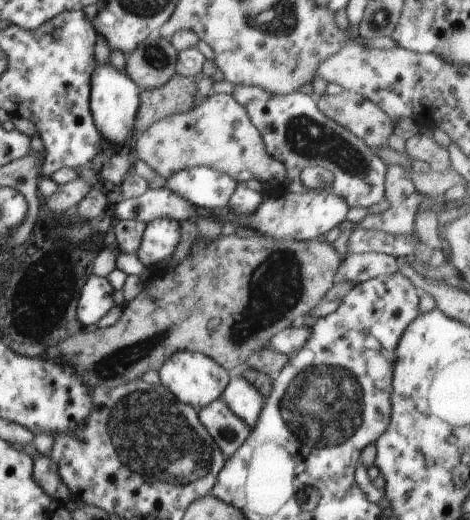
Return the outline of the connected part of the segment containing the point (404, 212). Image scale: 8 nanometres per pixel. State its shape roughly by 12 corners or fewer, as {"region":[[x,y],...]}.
{"region":[[415,191],[383,213],[358,223],[343,221],[357,229],[412,236],[414,218],[425,194]]}

